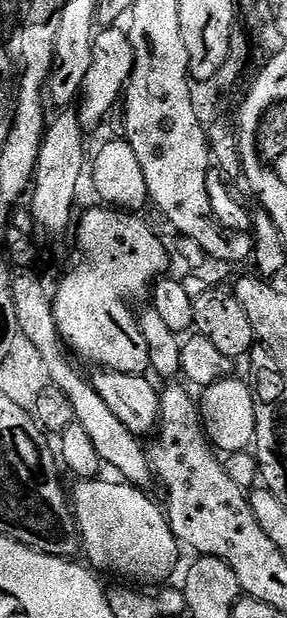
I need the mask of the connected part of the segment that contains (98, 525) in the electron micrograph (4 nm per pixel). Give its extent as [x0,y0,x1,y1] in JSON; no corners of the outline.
[72,478,180,586]

